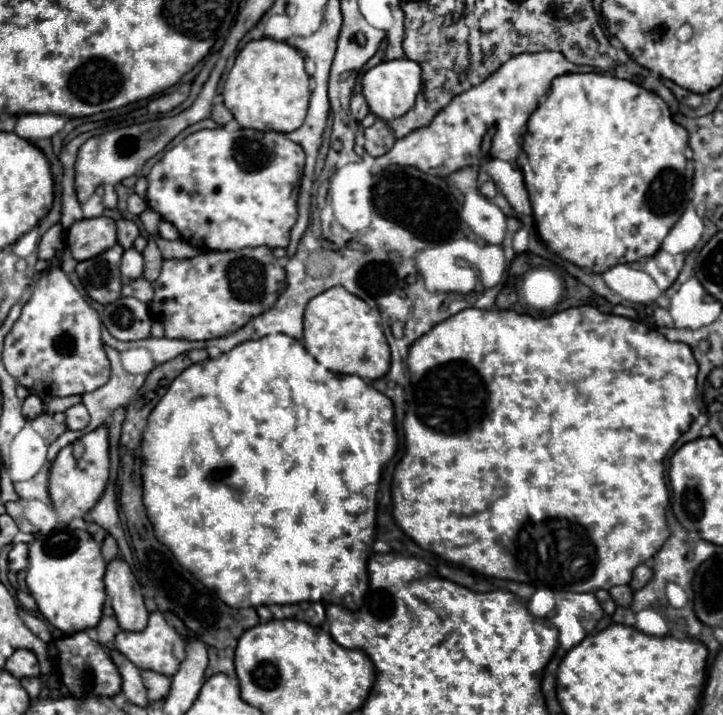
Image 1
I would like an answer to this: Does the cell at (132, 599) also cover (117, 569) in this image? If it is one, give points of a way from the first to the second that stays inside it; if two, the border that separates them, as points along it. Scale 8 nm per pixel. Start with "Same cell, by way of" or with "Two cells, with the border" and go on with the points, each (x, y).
Same cell, by way of (126, 585)

